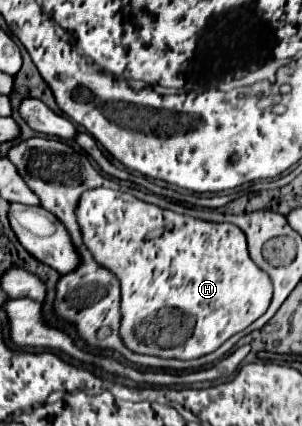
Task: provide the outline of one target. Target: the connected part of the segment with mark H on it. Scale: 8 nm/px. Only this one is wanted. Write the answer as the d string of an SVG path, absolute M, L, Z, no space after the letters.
M113 189L85 191L77 205L77 219L83 241L97 263L111 269L121 281L121 337L131 351L167 359L197 359L247 329L269 309L273 283L253 263L245 233L233 223L213 223L179 215Z

